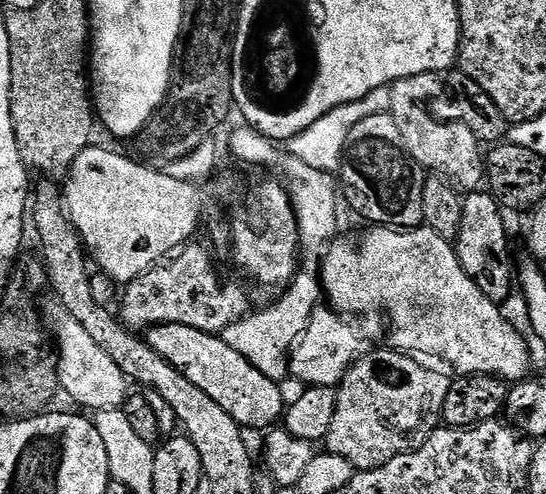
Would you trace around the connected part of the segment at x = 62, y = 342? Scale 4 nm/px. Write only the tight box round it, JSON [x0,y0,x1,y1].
[53,313,131,413]

